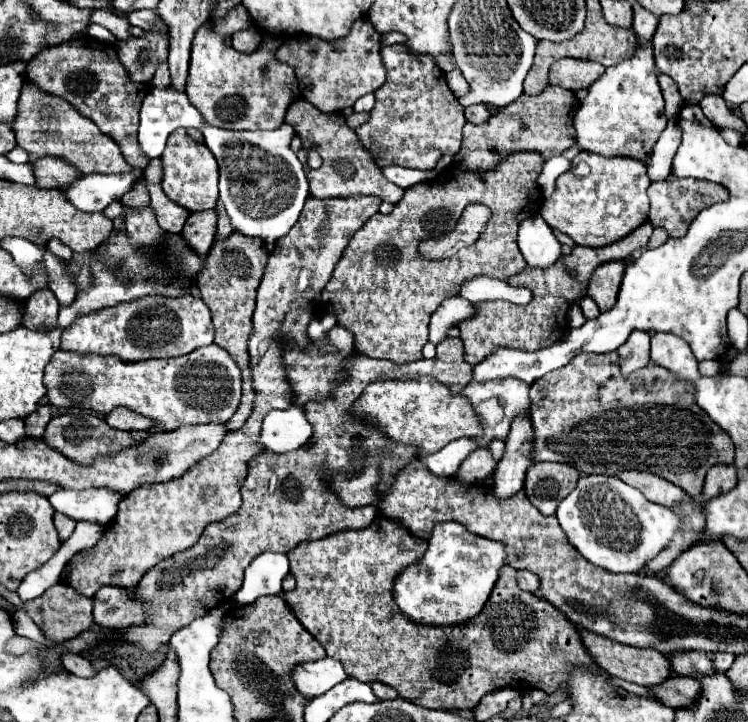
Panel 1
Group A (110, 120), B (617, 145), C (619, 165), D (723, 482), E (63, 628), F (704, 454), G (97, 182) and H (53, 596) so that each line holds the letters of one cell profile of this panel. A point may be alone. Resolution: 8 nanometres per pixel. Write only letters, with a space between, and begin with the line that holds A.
A
B
C
D
E H
F
G

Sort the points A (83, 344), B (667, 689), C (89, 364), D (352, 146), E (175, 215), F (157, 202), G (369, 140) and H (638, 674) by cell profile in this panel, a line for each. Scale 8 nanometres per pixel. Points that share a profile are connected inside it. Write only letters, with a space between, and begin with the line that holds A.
A
B
C
D
E F
G
H

